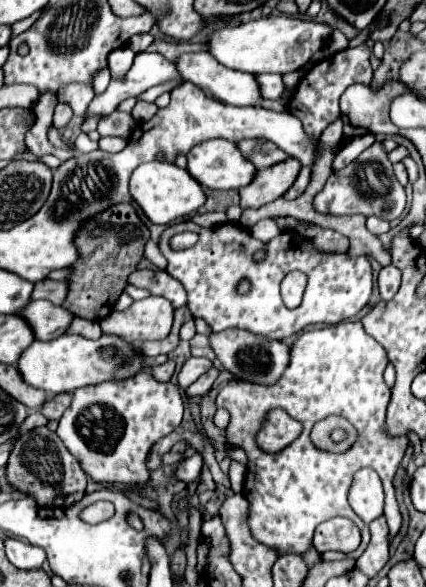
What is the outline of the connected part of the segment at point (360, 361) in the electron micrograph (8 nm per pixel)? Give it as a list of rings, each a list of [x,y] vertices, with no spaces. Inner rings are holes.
[[[339,322],[325,328],[313,328],[301,332],[301,336],[289,348],[289,364],[273,386],[251,384],[245,380],[227,382],[217,394],[217,406],[231,414],[227,426],[227,442],[243,448],[247,452],[247,476],[243,494],[251,504],[249,528],[253,536],[279,550],[283,554],[305,554],[311,548],[311,538],[315,528],[335,516],[345,516],[357,524],[361,530],[361,544],[355,552],[327,552],[325,560],[357,560],[369,544],[369,526],[351,510],[347,502],[347,490],[351,478],[357,470],[371,466],[385,488],[385,518],[389,524],[389,536],[393,538],[401,528],[401,512],[395,500],[393,476],[407,450],[407,438],[391,440],[383,432],[385,412],[389,404],[391,390],[383,380],[383,370],[387,366],[387,354],[383,346],[371,338],[359,322]],[[283,408],[291,418],[303,424],[301,436],[281,450],[279,454],[263,454],[255,446],[255,434],[263,424],[263,416],[273,410]],[[327,416],[347,418],[359,432],[357,444],[345,454],[331,454],[315,448],[309,440],[309,432],[315,422]]]

